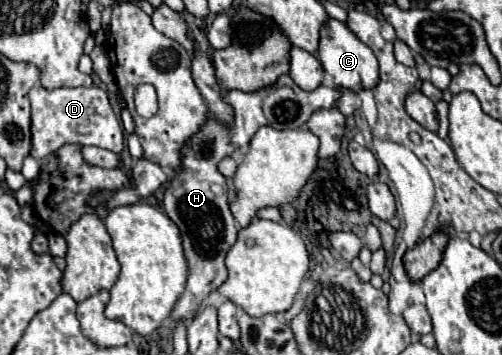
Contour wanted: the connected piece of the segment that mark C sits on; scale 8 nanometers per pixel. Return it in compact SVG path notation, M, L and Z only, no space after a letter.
M330 19L320 31L318 57L320 57L324 71L330 73L334 77L334 83L342 89L350 89L350 91L360 91L360 87L374 89L376 83L380 81L378 61L376 61L372 49L366 47L344 23L340 23L336 19Z

